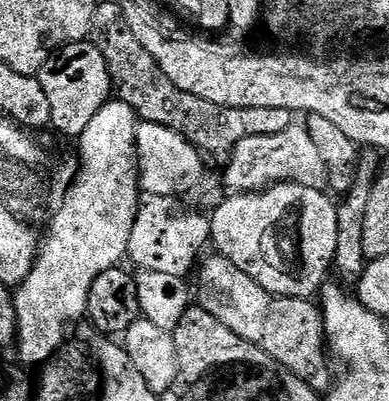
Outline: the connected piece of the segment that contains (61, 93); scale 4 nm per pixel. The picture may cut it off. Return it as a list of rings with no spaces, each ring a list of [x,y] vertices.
[[[90,39],[57,49],[48,59],[48,63],[44,63],[37,78],[40,87],[44,87],[44,96],[48,98],[48,104],[52,106],[52,129],[71,139],[81,137],[84,127],[92,123],[96,111],[100,111],[100,107],[104,107],[112,97],[108,63]]]

